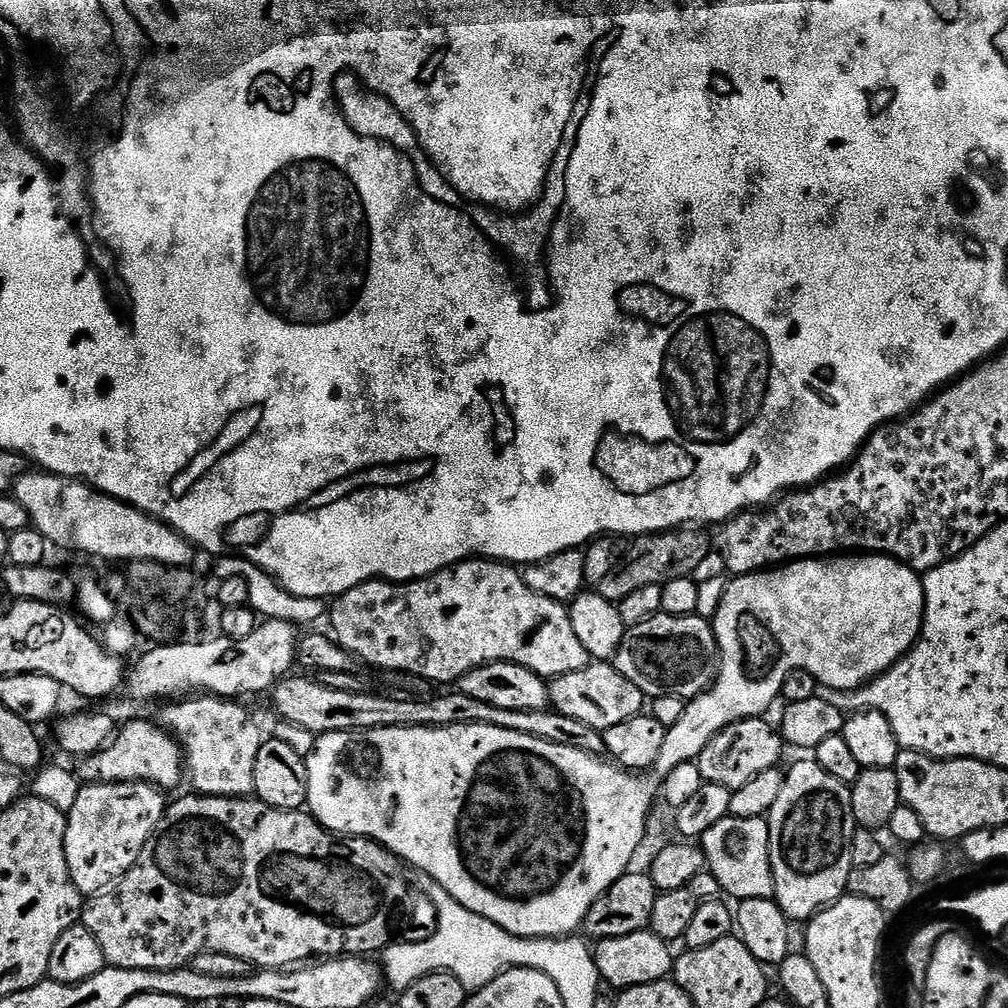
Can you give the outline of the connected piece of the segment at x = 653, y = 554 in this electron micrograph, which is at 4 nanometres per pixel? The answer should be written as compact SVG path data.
M673 530L661 532L651 536L642 536L631 541L632 549L627 549L626 555L621 563L616 565L606 578L598 586L602 598L618 602L626 598L634 590L642 590L642 586L663 586L674 578L692 576L696 567L701 565L709 552L713 551L714 544L711 544L704 536L695 536L692 530Z

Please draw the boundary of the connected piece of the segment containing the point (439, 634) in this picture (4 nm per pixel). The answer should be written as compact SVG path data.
M473 558L464 560L460 564L451 564L441 572L436 572L433 576L424 576L421 580L406 580L403 582L393 582L391 580L367 580L350 590L346 590L342 595L335 597L330 604L330 620L332 616L331 635L337 644L342 645L351 656L355 656L357 661L369 664L372 668L384 668L385 673L409 672L415 676L420 676L423 680L436 684L455 685L470 670L474 670L483 664L497 664L498 662L510 662L518 666L526 666L534 674L551 678L562 674L574 674L574 670L582 670L590 663L590 657L586 646L582 646L582 641L574 635L574 626L570 626L570 614L567 607L561 601L551 600L542 594L534 594L524 585L524 577L515 567L495 560L483 558Z

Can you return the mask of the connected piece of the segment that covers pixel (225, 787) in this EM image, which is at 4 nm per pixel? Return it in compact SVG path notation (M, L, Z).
M200 694L195 698L180 698L163 705L158 724L176 740L183 753L187 783L192 783L202 796L238 796L248 798L256 791L254 786L254 762L258 762L258 750L262 743L256 720L243 708L243 703L232 698Z

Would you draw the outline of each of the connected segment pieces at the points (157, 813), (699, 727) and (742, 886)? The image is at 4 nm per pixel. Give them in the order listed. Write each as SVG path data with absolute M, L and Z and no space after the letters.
M126 782L125 784L84 784L78 794L74 808L67 812L66 826L66 862L70 870L70 878L74 886L78 886L81 896L91 898L115 885L121 876L125 876L134 866L136 855L146 846L152 837L152 831L164 817L166 811L165 793L142 782Z
M844 554L839 558L793 560L783 566L773 567L771 570L751 572L745 576L729 579L728 589L722 594L722 602L710 623L716 635L716 647L718 649L716 678L712 682L711 688L706 689L701 696L693 696L691 700L685 703L682 718L678 718L675 726L668 729L666 742L662 746L662 754L656 759L654 765L654 772L657 772L657 777L668 776L670 770L674 770L674 766L699 761L702 750L706 750L708 743L726 726L737 724L739 720L754 720L763 717L765 715L764 711L775 700L778 700L783 690L783 684L792 671L808 671L816 679L817 685L832 688L836 692L851 692L863 689L877 676L893 668L912 649L920 636L920 627L924 624L924 582L921 573L917 572L915 568L907 568L901 560L893 560L890 556L879 554Z
M730 816L715 826L710 826L702 838L704 863L707 871L718 878L718 886L725 897L733 896L733 901L775 897L774 874L770 866L770 838L768 821L764 818L738 818Z

